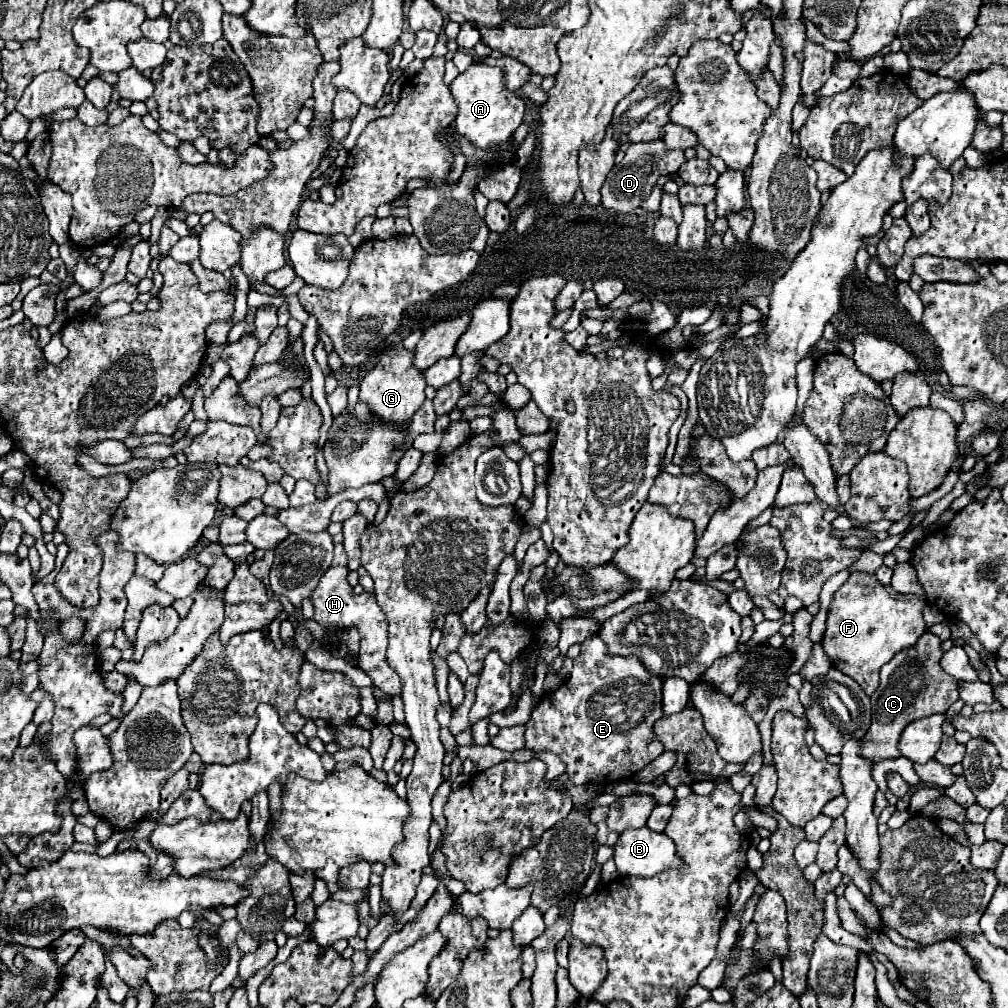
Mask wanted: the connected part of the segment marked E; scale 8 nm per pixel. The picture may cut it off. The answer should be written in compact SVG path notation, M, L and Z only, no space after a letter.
M592 635L574 659L572 675L532 709L526 723L526 749L556 753L574 785L630 779L664 751L652 733L652 725L662 717L660 685L662 679L652 677L638 657L608 657L604 641Z

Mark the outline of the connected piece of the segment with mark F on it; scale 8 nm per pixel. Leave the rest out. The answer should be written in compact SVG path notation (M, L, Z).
M852 573L834 593L828 609L822 647L838 671L858 681L860 687L872 695L880 683L880 667L900 649L914 645L926 631L922 607L924 601L916 595L896 593L890 585L882 585L874 575Z

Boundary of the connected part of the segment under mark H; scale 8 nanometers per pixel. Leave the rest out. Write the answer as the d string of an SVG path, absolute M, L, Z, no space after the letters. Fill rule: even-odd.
M336 543L334 547L334 561L328 567L328 571L320 577L318 587L312 591L310 601L314 605L314 621L318 621L324 627L356 627L360 633L360 655L358 655L358 667L370 675L372 683L380 687L388 695L400 695L402 693L402 681L394 673L394 669L386 661L386 649L388 649L388 619L384 617L382 609L376 603L376 597L370 593L356 595L346 579L348 575L348 555L342 543Z

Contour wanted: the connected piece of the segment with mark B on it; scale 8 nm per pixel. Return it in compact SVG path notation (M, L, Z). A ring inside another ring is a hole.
M648 827L642 829L628 829L620 833L614 845L614 861L620 875L634 875L634 877L654 877L670 869L682 869L684 861L676 853L676 845L664 833L656 833Z

